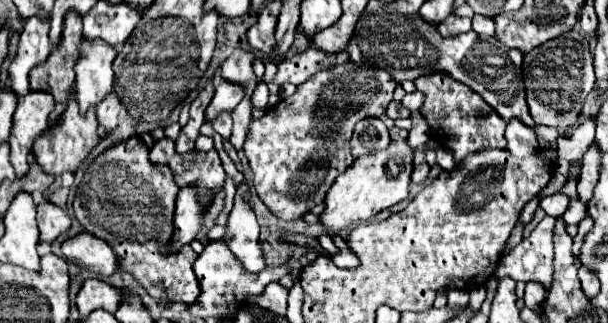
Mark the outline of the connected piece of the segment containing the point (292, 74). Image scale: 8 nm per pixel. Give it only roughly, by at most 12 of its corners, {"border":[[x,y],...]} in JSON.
{"border":[[307,48],[277,64],[269,88],[297,86],[317,72],[349,62],[349,54],[325,56]]}

